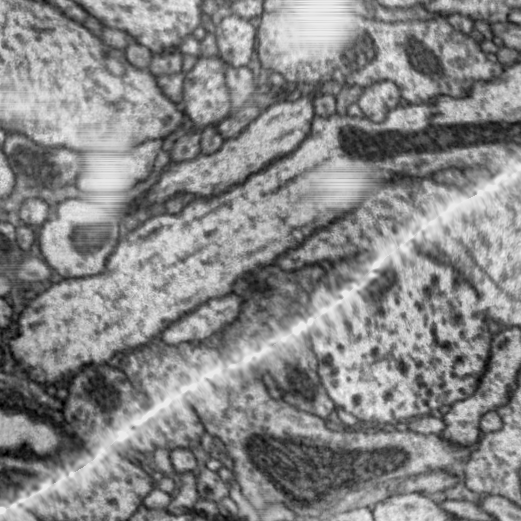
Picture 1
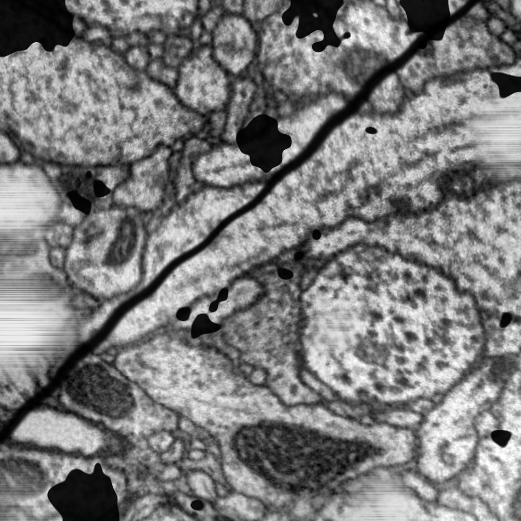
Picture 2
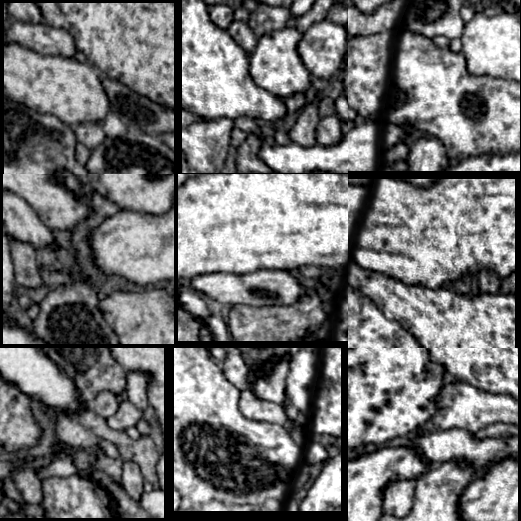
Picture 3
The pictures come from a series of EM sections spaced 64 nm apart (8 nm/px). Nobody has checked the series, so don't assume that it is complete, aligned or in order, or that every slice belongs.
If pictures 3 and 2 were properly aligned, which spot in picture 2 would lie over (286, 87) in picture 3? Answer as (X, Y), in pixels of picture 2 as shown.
(212, 99)

